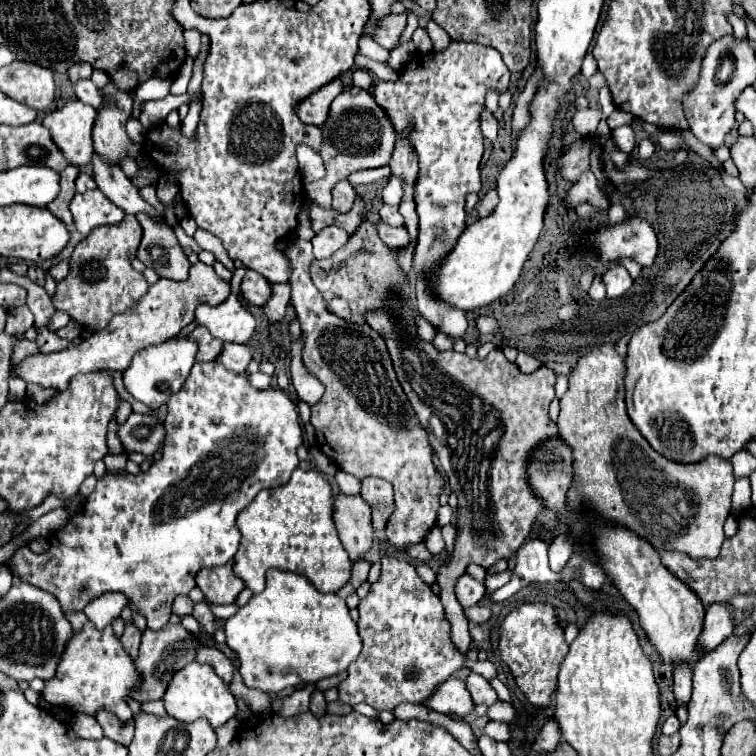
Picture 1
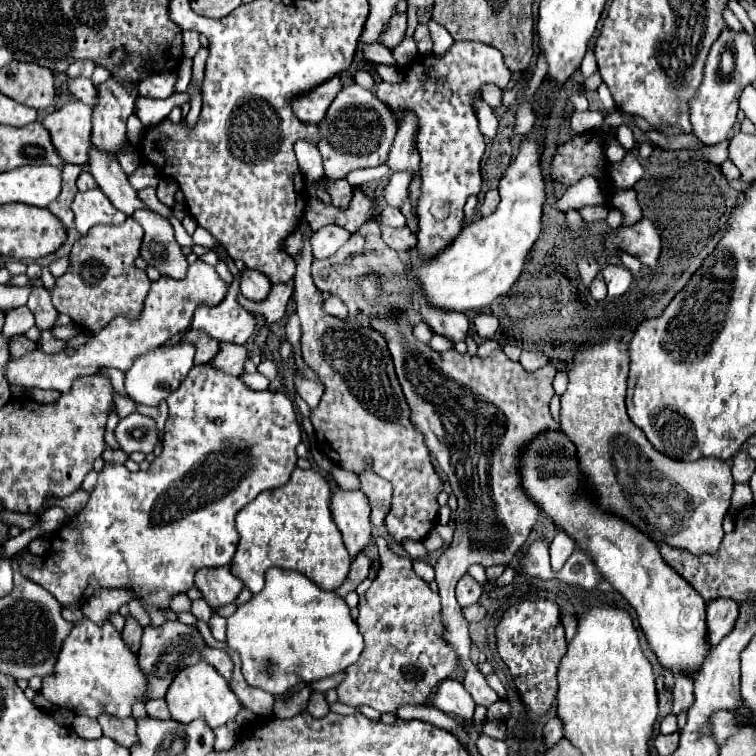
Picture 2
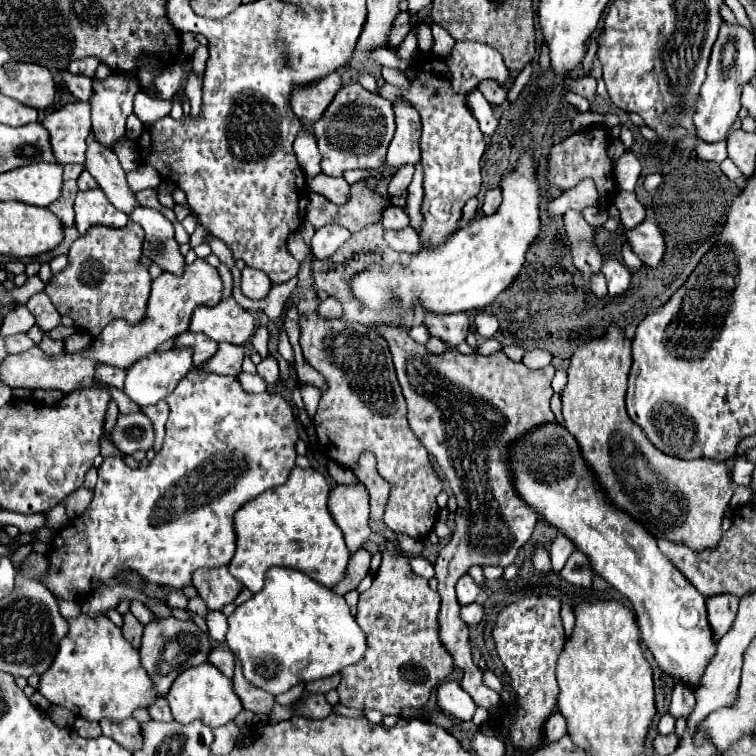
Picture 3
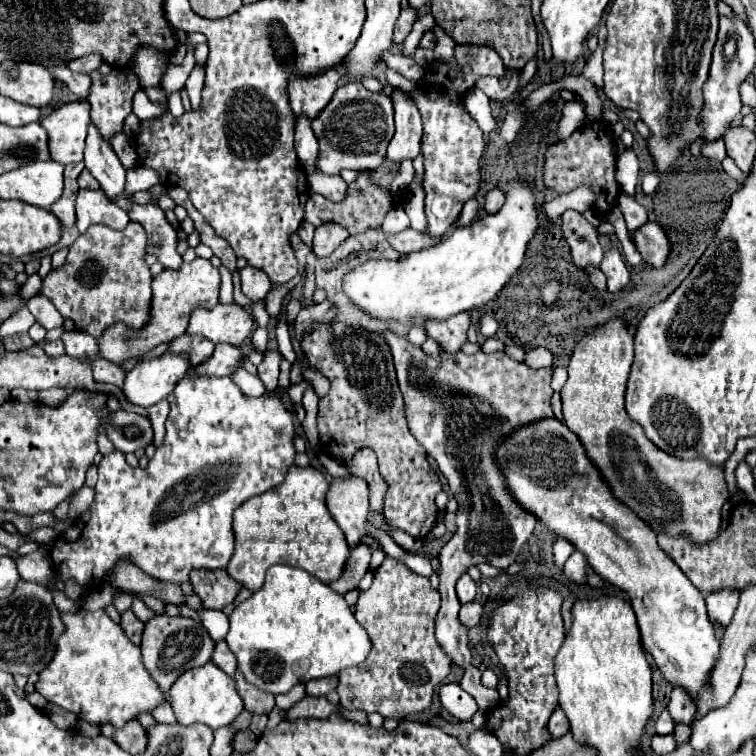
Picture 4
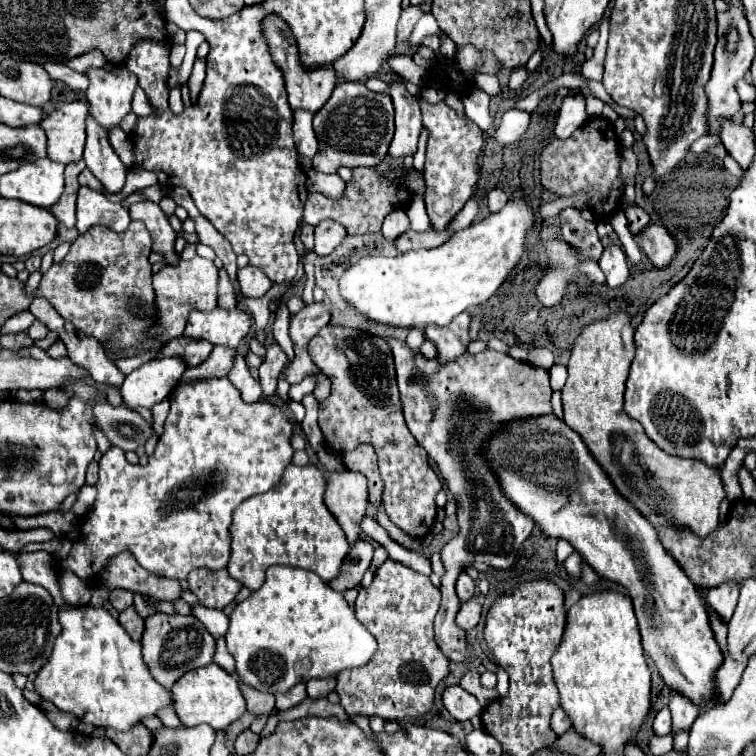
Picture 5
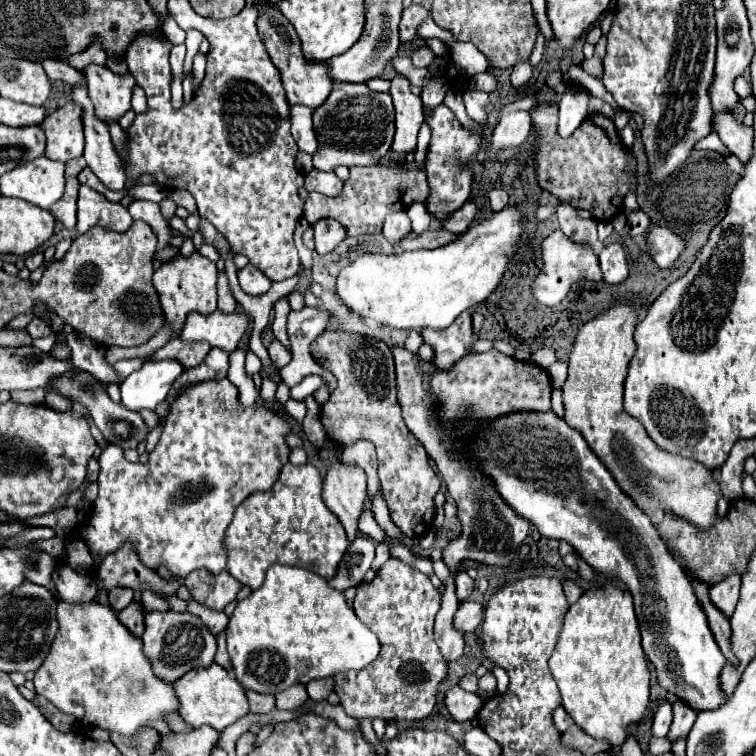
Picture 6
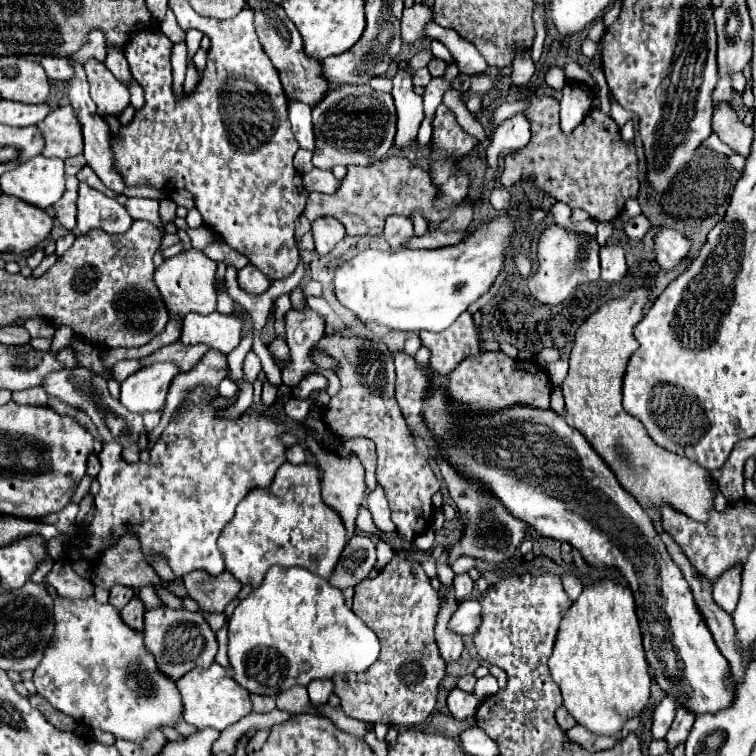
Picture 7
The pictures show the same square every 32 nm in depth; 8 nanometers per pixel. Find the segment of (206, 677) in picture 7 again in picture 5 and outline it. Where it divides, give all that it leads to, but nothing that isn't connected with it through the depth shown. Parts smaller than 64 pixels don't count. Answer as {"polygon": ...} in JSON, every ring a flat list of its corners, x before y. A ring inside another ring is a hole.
{"polygon":[[214,662,196,670,186,672,176,684,172,686,172,698,174,698,174,710,176,716,184,726,196,726,196,724,208,724,214,730,222,730,230,726,234,720,238,720,246,712,246,702,240,694,236,676,224,672]]}

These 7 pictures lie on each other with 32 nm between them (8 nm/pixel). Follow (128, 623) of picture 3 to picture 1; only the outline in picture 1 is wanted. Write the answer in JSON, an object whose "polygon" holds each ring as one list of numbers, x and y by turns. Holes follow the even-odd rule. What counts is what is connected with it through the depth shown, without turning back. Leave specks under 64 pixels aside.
{"polygon":[[128,624,124,628,124,634,120,638,120,642,124,644,124,650,128,652,128,656,132,656,132,660,136,660,138,656,138,646,140,646,140,630,134,624]]}

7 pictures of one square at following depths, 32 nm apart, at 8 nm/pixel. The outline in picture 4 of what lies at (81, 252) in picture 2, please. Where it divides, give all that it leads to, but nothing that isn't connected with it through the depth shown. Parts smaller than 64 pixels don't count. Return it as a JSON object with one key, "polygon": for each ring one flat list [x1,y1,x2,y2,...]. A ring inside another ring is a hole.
{"polygon":[[130,222,124,232,96,226,88,228,68,250,66,264,44,278,42,294,52,300,56,310,70,318,78,330,98,338,114,322,142,328,150,312,150,268,144,262,146,232,138,222]]}

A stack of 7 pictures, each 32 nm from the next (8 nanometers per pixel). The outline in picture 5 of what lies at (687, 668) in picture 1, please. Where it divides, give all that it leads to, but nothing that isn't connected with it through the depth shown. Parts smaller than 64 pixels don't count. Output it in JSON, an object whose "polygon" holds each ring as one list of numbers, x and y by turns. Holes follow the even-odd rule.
{"polygon":[[672,692,668,708,672,712,672,734,676,734,680,728,690,728,698,716,698,706,692,704,686,696,680,696,680,692]]}

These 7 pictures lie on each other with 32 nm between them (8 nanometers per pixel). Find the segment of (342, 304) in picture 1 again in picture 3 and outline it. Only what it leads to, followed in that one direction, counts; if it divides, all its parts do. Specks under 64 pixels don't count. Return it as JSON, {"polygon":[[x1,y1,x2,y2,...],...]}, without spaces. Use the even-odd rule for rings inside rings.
{"polygon":[[328,298,320,304,320,314,330,316,330,318,342,318,344,310,342,310,342,304,336,298]]}

